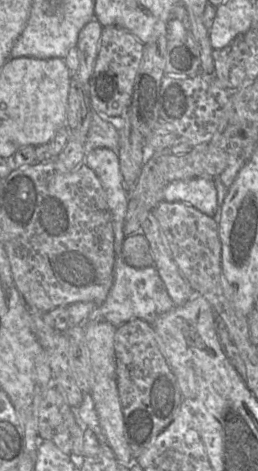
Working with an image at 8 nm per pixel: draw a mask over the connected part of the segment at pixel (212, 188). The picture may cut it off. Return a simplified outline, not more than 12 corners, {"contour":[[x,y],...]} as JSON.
{"contour":[[214,177],[171,181],[163,200],[190,204],[217,217]]}

